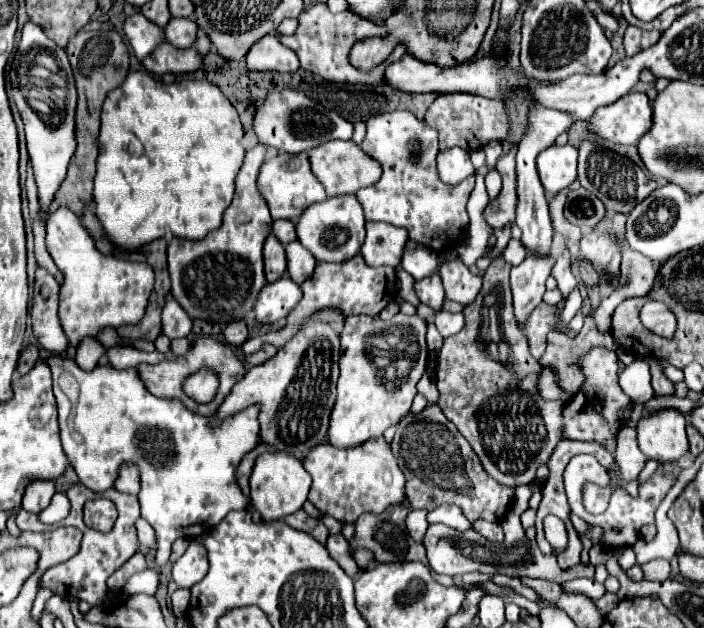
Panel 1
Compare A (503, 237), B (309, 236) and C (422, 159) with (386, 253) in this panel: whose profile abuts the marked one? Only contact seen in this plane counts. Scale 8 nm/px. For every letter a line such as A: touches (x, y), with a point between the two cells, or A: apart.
A: apart
B: touches (364, 238)
C: touches (391, 224)

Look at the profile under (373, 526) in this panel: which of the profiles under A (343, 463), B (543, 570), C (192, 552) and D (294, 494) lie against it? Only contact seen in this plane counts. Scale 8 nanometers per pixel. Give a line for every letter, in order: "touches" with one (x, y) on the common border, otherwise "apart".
A: touches (380, 512)
B: touches (426, 553)
C: apart
D: apart

